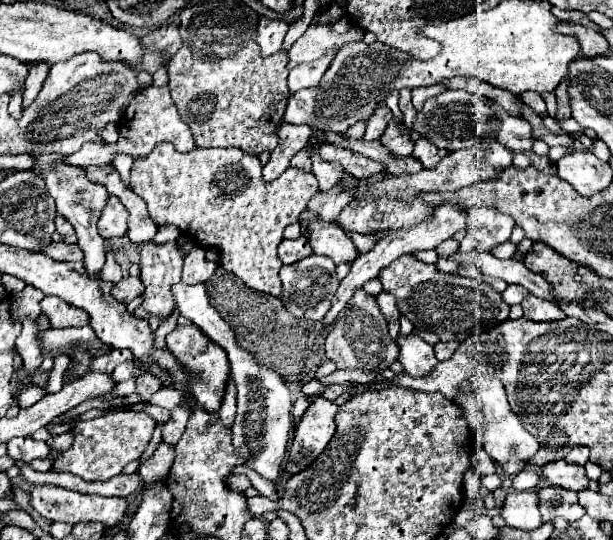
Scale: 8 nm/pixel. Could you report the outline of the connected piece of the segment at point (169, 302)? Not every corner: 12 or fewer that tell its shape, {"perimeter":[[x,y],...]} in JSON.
{"perimeter":[[174,242],[140,248],[140,308],[166,320],[182,260]]}

